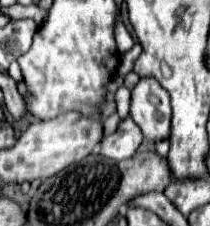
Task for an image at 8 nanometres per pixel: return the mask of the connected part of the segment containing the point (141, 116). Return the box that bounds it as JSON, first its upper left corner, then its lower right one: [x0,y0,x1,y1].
[130,77,170,141]

